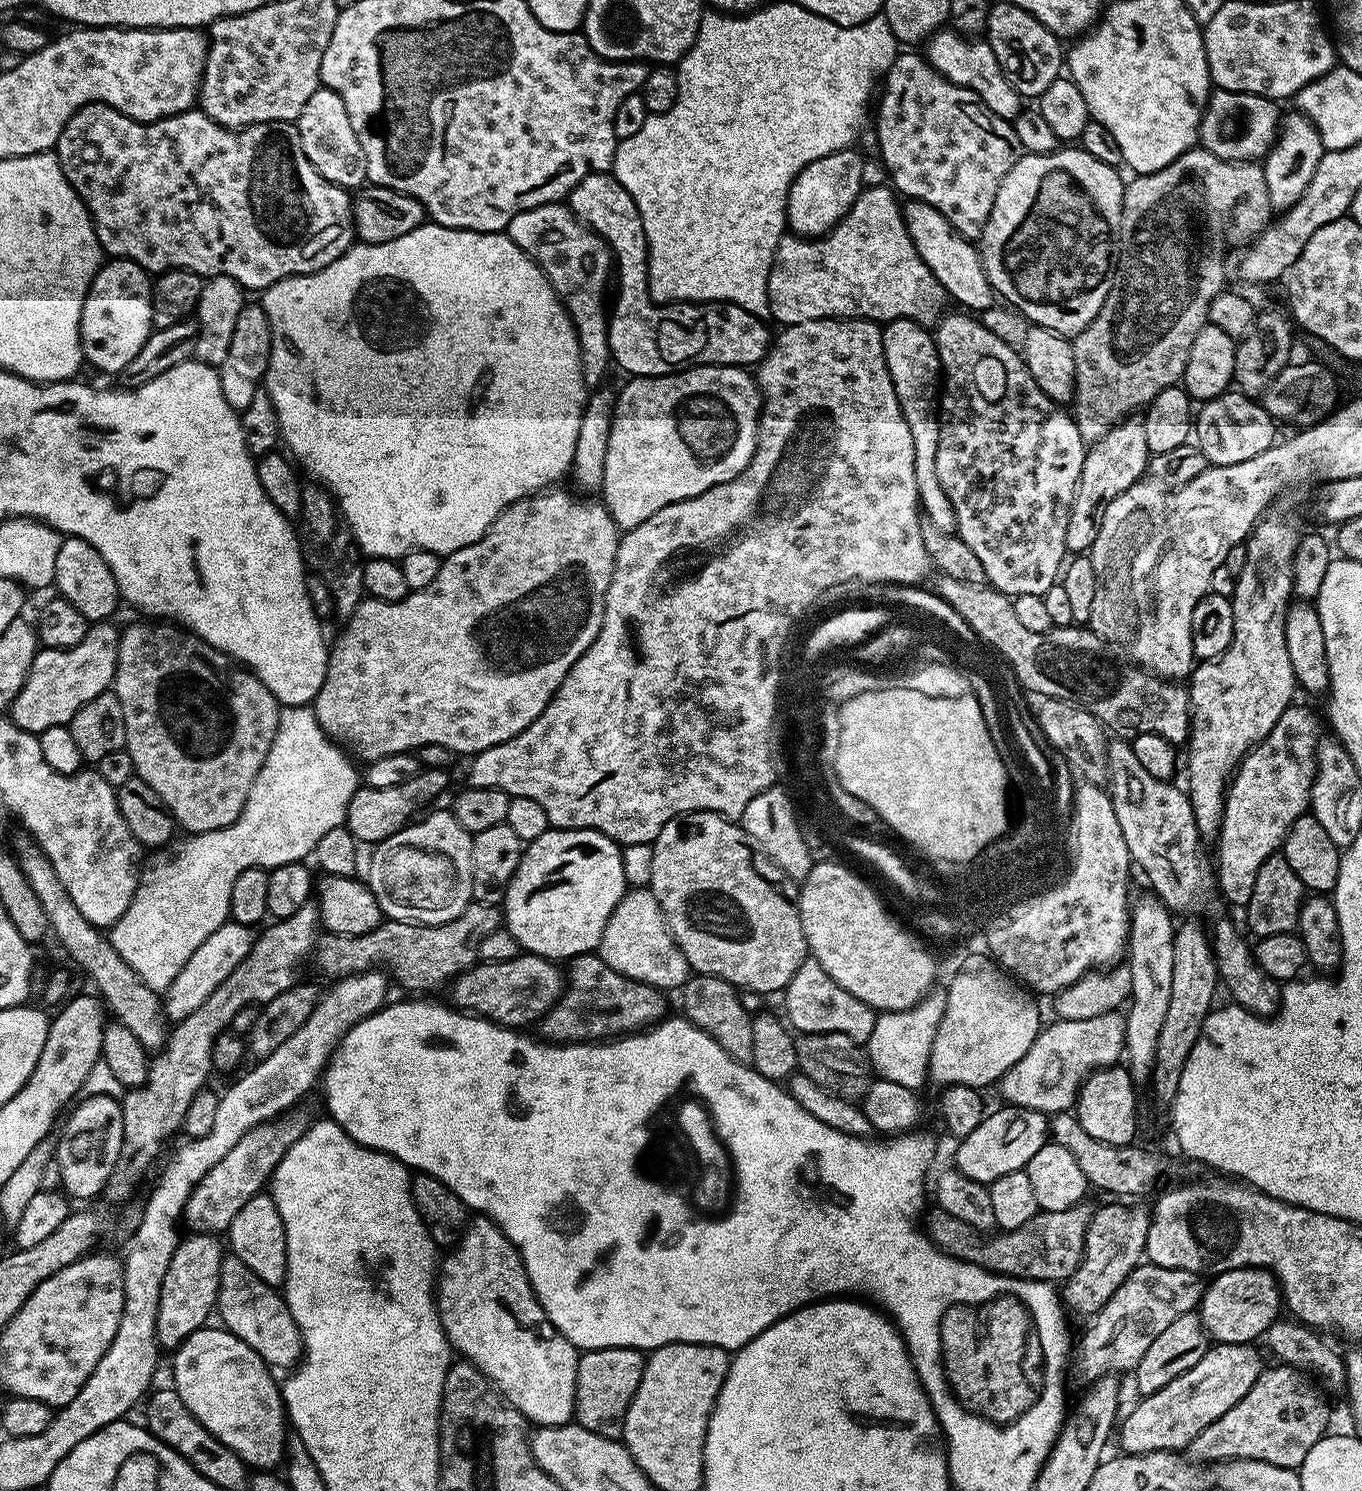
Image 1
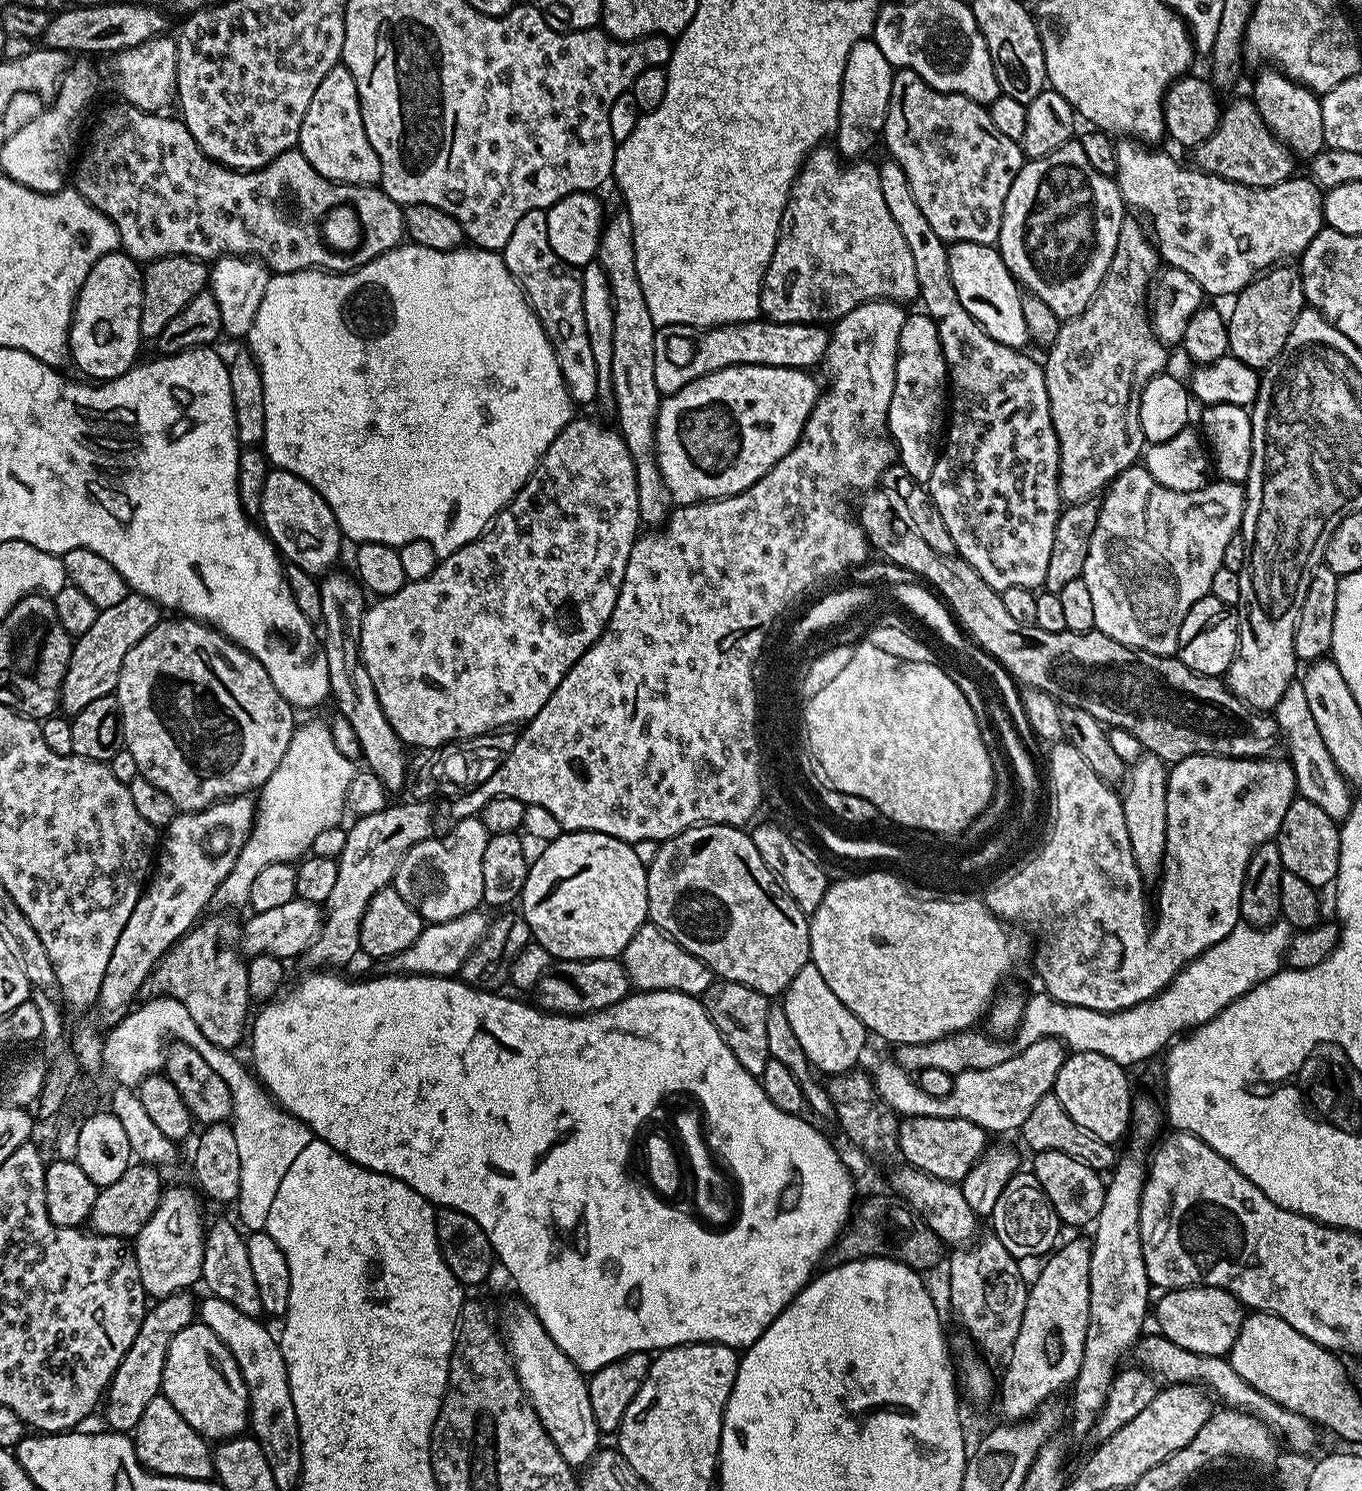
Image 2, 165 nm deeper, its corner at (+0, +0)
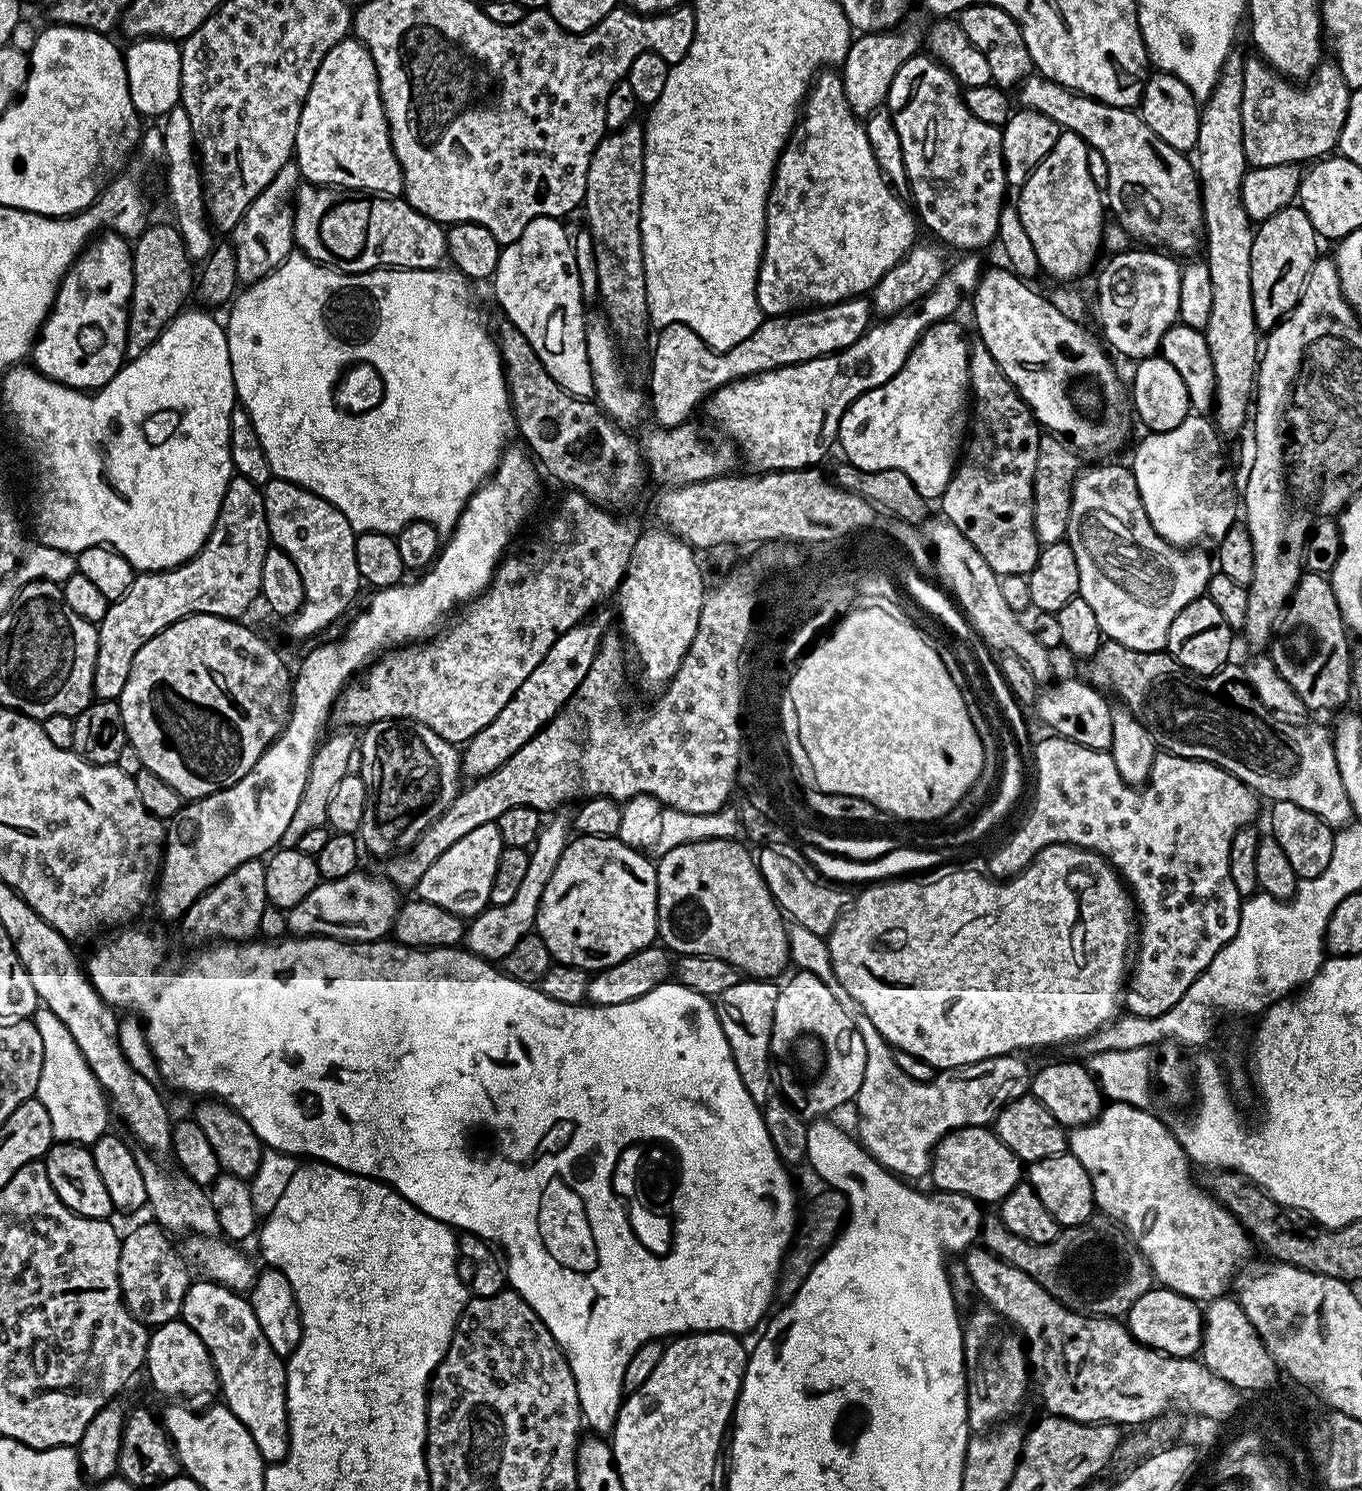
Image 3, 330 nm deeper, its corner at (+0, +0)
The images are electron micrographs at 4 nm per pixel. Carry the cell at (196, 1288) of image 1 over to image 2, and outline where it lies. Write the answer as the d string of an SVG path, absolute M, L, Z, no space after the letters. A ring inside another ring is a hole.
M191 1291L179 1292L173 1296L168 1296L164 1300L156 1300L153 1303L153 1308L151 1305L145 1311L142 1326L134 1337L134 1342L130 1342L130 1350L126 1350L118 1370L112 1376L112 1380L106 1389L106 1399L102 1404L102 1412L104 1408L104 1420L108 1423L105 1425L111 1431L125 1434L131 1433L138 1426L138 1418L142 1418L142 1410L146 1410L147 1404L155 1396L161 1395L162 1370L166 1366L166 1350L170 1346L170 1341L174 1339L174 1334L178 1334L178 1330L182 1330L188 1324L193 1323L198 1316L198 1304L195 1299L192 1301L192 1295Z

